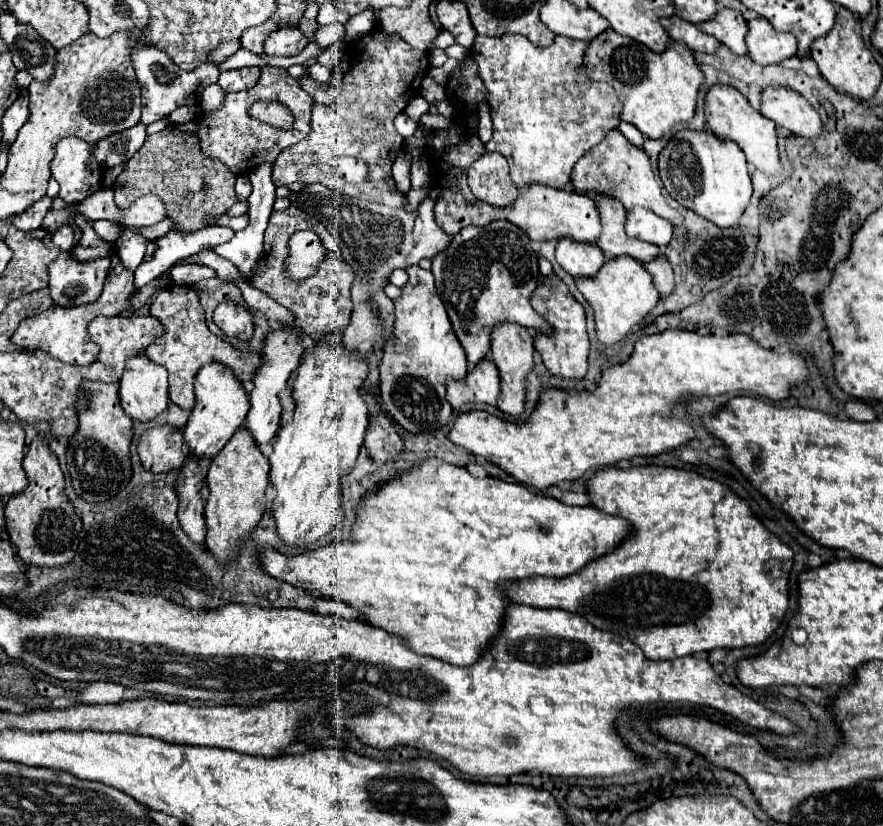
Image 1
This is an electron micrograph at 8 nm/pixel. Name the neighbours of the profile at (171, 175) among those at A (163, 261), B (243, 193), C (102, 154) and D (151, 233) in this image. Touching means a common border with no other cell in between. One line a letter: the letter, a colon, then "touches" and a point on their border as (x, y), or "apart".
A: touches (190, 231)
B: touches (235, 188)
C: touches (138, 150)
D: touches (172, 222)

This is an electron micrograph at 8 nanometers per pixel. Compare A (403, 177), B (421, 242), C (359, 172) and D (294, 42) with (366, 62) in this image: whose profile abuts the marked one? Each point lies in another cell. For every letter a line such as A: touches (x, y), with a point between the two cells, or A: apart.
A: touches (393, 177)
B: touches (366, 199)
C: touches (367, 166)
D: apart

